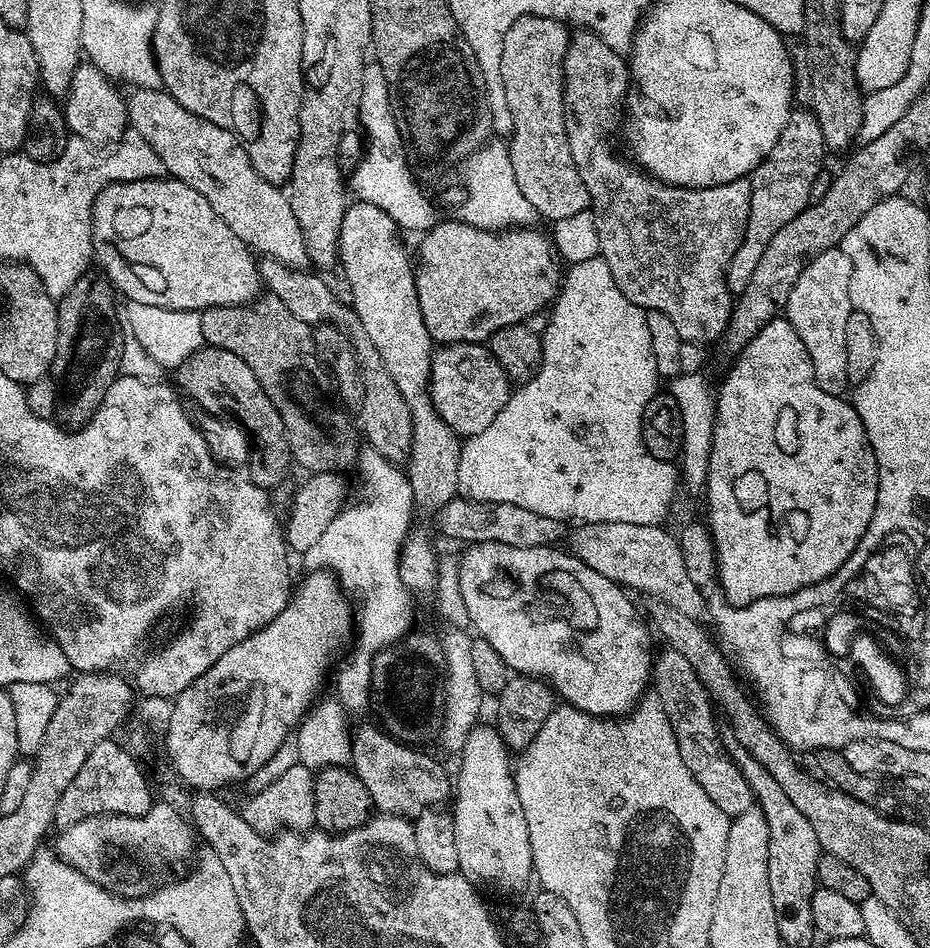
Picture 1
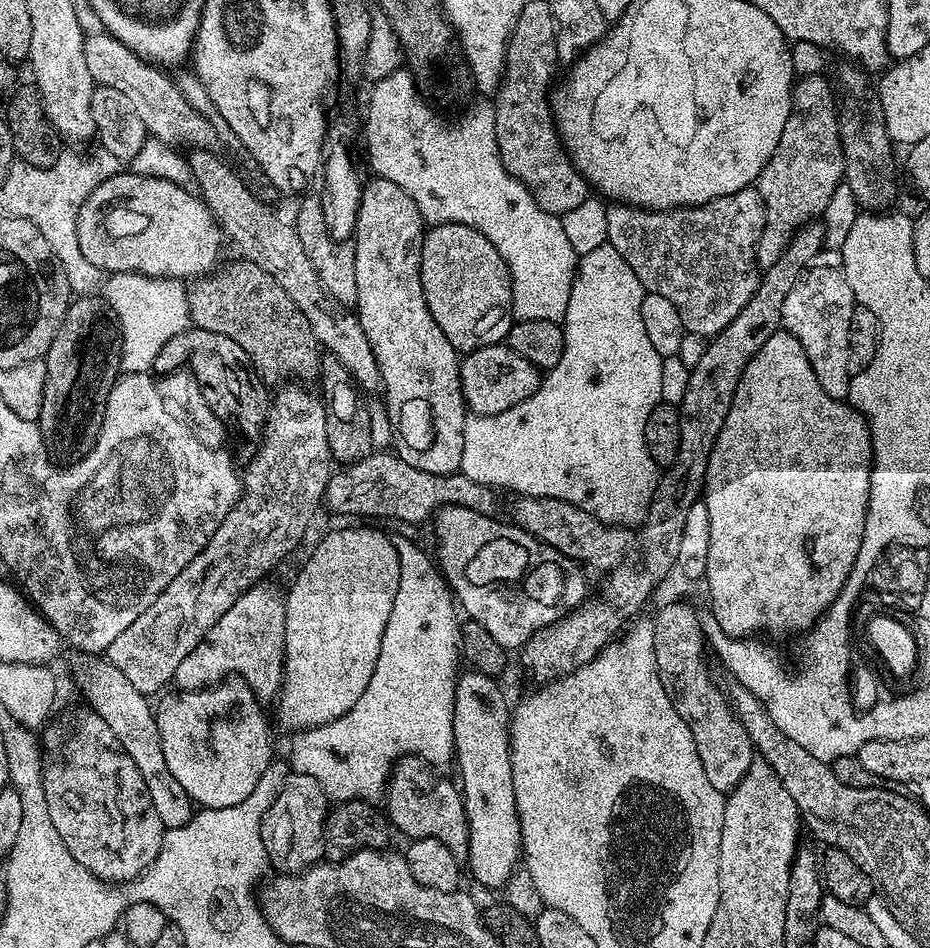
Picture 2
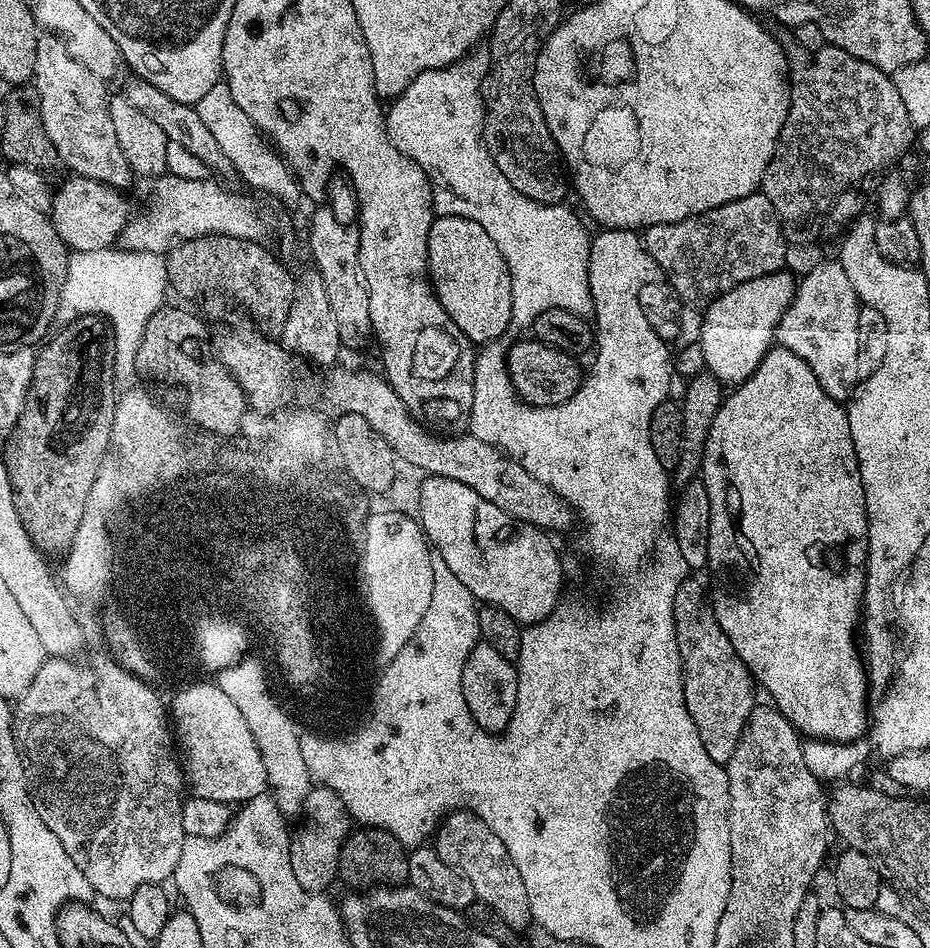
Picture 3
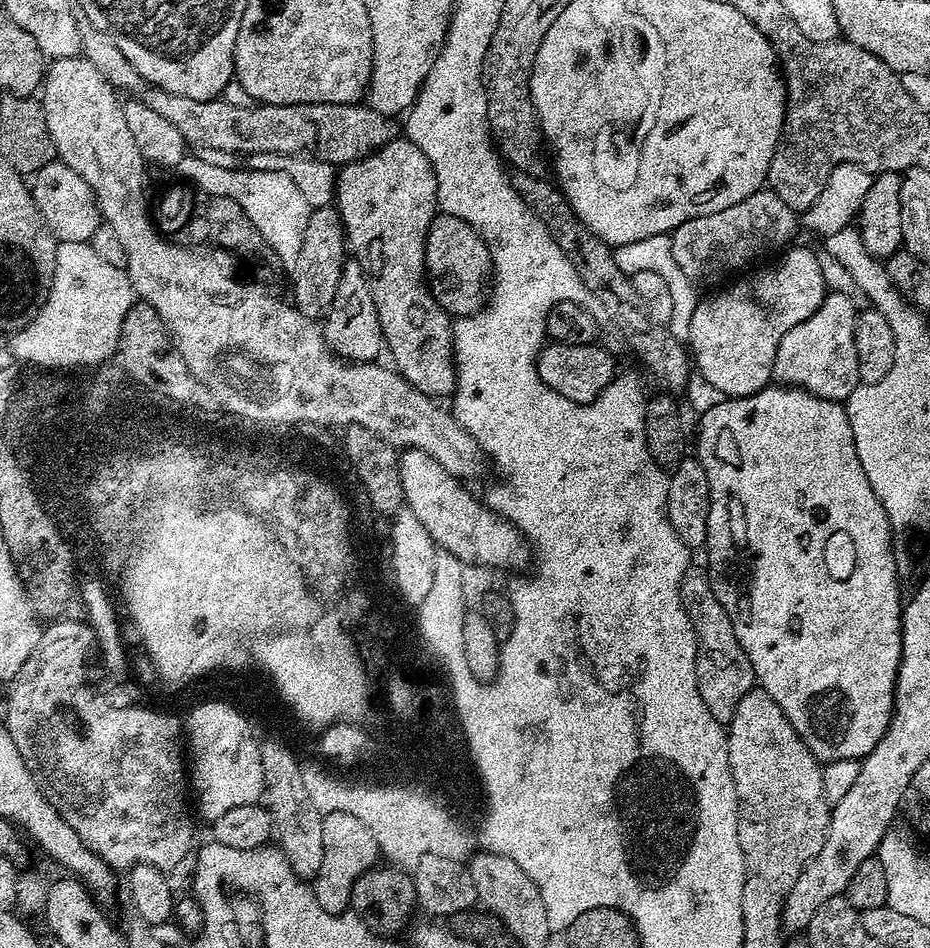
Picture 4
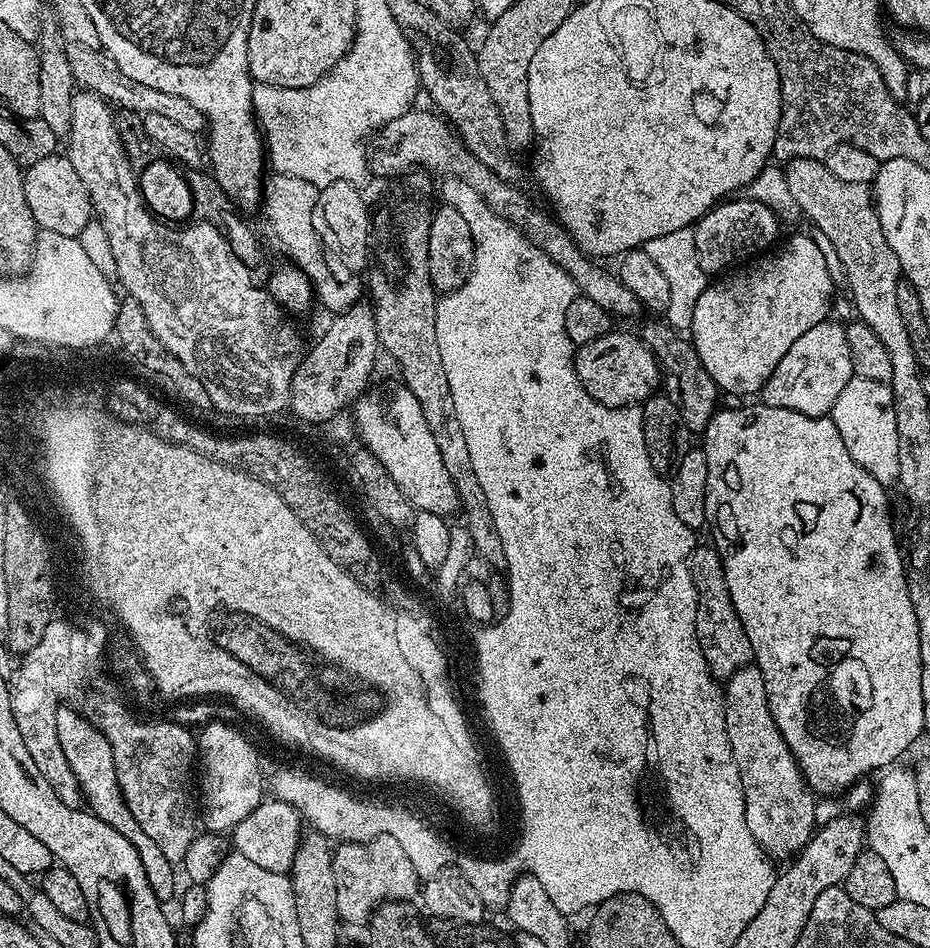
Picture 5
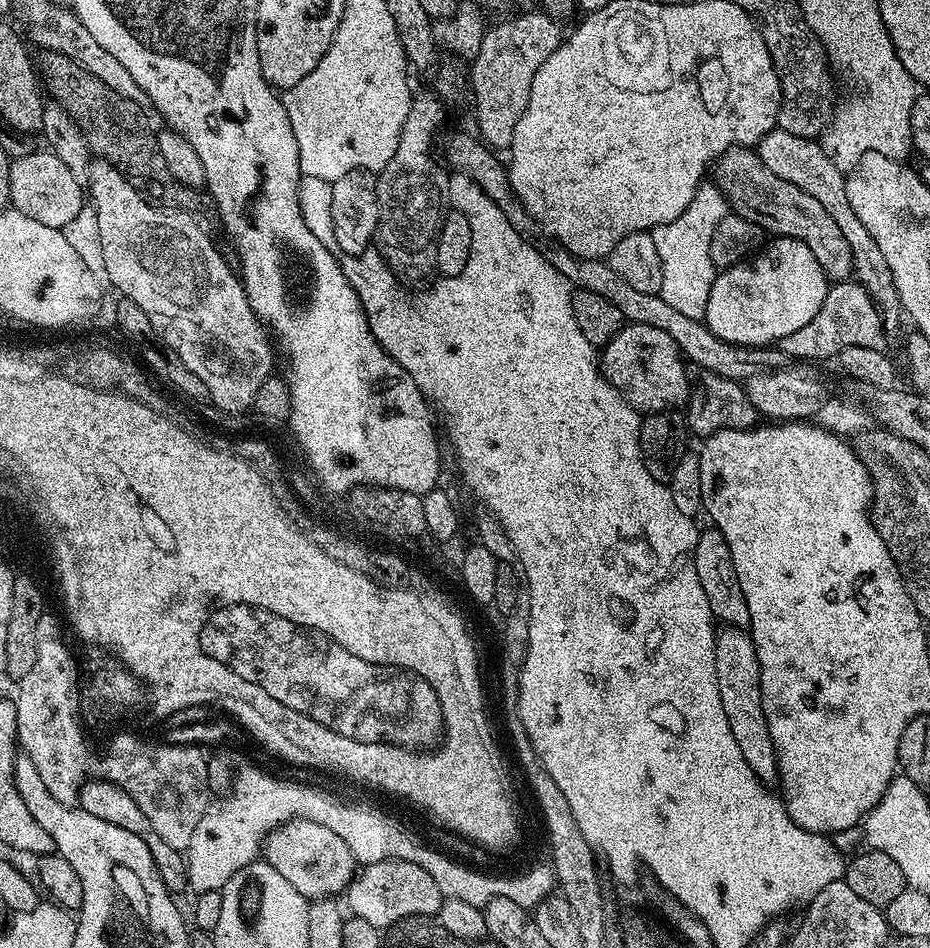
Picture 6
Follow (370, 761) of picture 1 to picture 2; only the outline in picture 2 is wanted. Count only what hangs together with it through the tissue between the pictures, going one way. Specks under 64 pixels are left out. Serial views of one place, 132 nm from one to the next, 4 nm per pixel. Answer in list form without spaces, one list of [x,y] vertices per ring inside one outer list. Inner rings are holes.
[[[419,758],[397,760],[388,777],[386,815],[391,827],[408,836],[409,841],[433,836],[440,842],[446,842],[446,846],[450,846],[457,858],[467,857],[469,829],[461,789],[455,783],[452,785],[446,777],[431,770],[436,771]]]

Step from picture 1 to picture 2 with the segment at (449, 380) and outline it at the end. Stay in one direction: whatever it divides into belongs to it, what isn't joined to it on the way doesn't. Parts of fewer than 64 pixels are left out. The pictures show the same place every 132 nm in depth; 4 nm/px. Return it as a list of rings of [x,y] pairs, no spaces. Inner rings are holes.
[[[507,343],[491,344],[474,349],[460,361],[460,385],[464,391],[465,405],[477,416],[502,414],[518,408],[526,398],[540,389],[541,369],[522,358]]]

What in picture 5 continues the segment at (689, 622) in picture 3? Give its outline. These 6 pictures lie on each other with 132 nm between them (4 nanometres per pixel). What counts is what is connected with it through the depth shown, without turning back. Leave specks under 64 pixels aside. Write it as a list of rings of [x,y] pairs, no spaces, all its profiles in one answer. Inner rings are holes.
[[[697,546],[692,549],[688,559],[690,578],[694,582],[694,590],[698,598],[698,614],[696,615],[696,633],[702,646],[702,654],[706,658],[706,666],[712,671],[717,681],[727,682],[739,668],[753,663],[752,643],[746,638],[746,630],[734,610],[734,602],[730,602],[730,590],[726,590],[726,574],[722,566],[722,558],[715,547]]]

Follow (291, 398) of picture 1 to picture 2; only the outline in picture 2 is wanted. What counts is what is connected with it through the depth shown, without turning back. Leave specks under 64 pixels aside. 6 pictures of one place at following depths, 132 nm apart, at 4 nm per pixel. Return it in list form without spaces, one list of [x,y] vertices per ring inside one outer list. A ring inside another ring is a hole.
[[[243,258],[235,259],[229,264],[221,263],[207,276],[195,277],[187,285],[191,323],[238,342],[246,350],[254,370],[269,386],[279,385],[294,375],[304,376],[311,368],[313,371],[318,364],[315,352],[318,345],[306,314],[294,306],[290,294],[262,266]]]

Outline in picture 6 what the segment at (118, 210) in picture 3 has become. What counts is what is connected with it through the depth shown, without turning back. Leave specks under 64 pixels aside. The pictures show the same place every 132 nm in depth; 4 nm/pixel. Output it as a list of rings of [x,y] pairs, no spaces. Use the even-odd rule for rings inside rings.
[[[37,150],[17,156],[8,165],[8,199],[26,218],[42,222],[42,226],[63,230],[86,205],[86,190],[52,151]]]

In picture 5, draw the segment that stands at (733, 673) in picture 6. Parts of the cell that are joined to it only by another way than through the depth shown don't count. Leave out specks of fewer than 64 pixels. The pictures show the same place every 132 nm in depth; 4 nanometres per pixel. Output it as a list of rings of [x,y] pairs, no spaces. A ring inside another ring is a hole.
[[[755,663],[739,668],[723,685],[722,691],[726,734],[742,778],[746,824],[769,857],[787,861],[812,841],[818,827],[815,820],[817,797],[804,780],[800,763],[790,754],[786,738],[782,738],[774,722],[774,714],[770,714],[762,670],[758,670]]]

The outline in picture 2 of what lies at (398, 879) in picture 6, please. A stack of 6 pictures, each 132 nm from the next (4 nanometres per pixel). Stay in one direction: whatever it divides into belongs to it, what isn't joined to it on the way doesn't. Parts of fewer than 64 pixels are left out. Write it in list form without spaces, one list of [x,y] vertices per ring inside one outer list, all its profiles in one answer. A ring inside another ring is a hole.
[[[301,772],[289,775],[262,821],[264,845],[270,850],[275,863],[277,860],[284,867],[281,869],[299,874],[321,863],[324,856],[324,823],[329,811],[328,795],[322,790],[318,778],[310,778]]]

